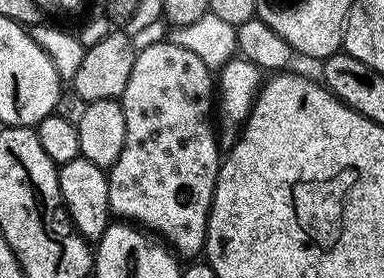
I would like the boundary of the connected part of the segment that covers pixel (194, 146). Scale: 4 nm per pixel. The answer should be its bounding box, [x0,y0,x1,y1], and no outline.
[107,40,223,259]

